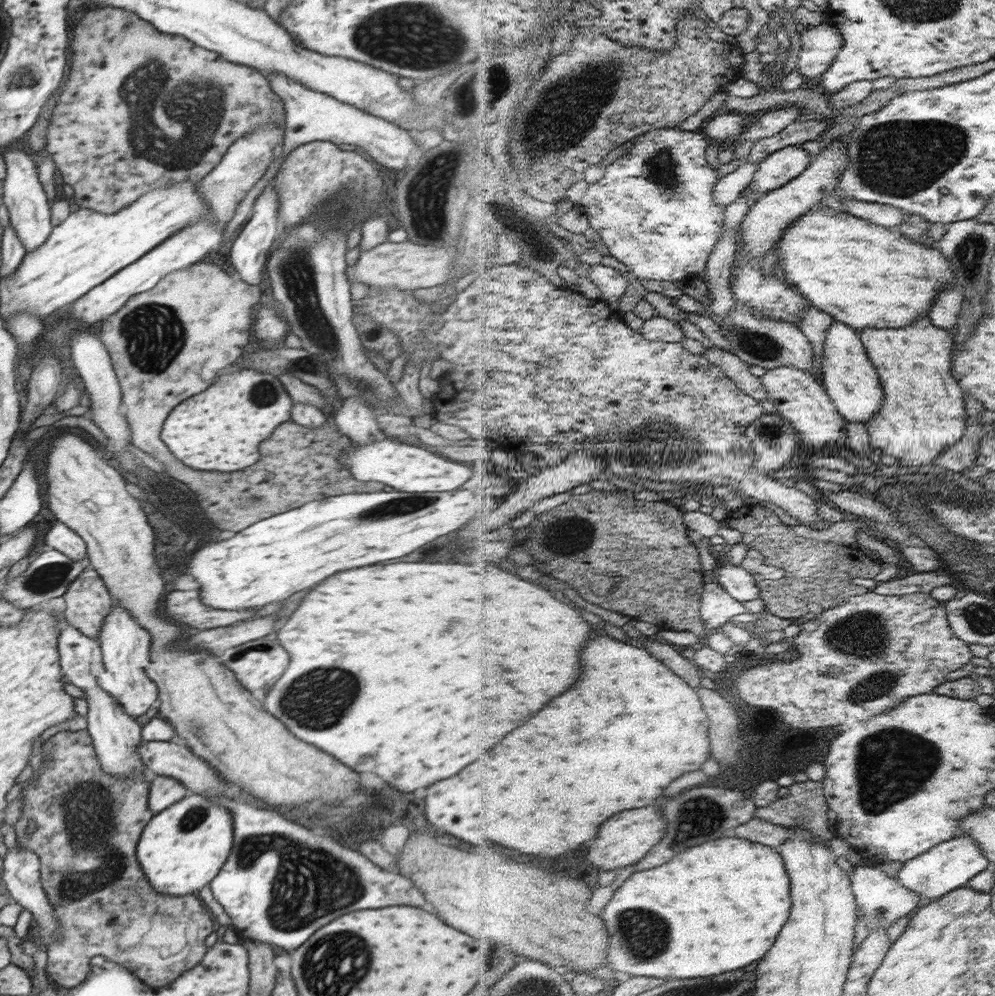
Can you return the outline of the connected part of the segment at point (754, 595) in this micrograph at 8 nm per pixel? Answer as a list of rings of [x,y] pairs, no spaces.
[[[720,564],[717,568],[717,580],[740,602],[750,602],[750,600],[761,598],[762,590],[756,575],[748,572],[744,566]]]

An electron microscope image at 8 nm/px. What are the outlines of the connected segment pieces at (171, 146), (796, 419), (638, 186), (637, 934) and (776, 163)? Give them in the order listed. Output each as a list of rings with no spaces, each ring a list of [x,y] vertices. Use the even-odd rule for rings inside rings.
[[[98,7],[94,12],[86,12],[82,20],[74,28],[72,39],[71,74],[59,94],[47,128],[47,154],[53,158],[57,169],[62,174],[63,182],[72,186],[74,198],[81,209],[90,208],[104,214],[114,214],[125,206],[136,202],[137,198],[154,189],[164,189],[164,186],[174,186],[183,180],[203,179],[216,166],[228,150],[228,147],[238,138],[251,133],[265,122],[274,121],[284,126],[284,103],[269,85],[262,72],[251,66],[228,62],[217,53],[205,50],[180,35],[160,32],[153,24],[142,20],[137,14],[124,8]]]
[[[788,365],[769,369],[769,373],[761,379],[770,392],[770,400],[778,407],[778,414],[790,420],[804,442],[814,447],[819,454],[821,450],[834,450],[836,445],[842,445],[839,443],[848,439],[847,419],[836,407],[824,383],[814,373]]]
[[[679,128],[656,129],[636,139],[631,151],[607,167],[605,176],[589,187],[581,201],[580,208],[590,217],[593,228],[602,236],[603,242],[610,248],[611,254],[625,262],[640,279],[680,282],[680,280],[690,281],[694,278],[701,278],[705,281],[708,261],[718,249],[719,242],[722,241],[723,230],[727,226],[728,209],[718,205],[714,196],[716,185],[720,179],[718,179],[718,169],[709,161],[707,155],[712,139],[704,131],[688,131]]]
[[[722,838],[714,840],[696,848],[686,850],[684,854],[678,854],[668,866],[660,866],[654,870],[636,872],[616,894],[616,898],[606,908],[606,922],[608,930],[612,934],[612,952],[609,954],[609,966],[619,973],[620,977],[654,976],[656,978],[700,978],[700,976],[716,976],[730,970],[744,968],[760,958],[764,958],[772,946],[778,942],[778,936],[782,934],[784,926],[790,920],[792,912],[792,880],[788,873],[787,862],[784,855],[773,846],[766,846],[762,842],[754,842],[748,838]]]
[[[801,145],[779,150],[759,164],[751,188],[759,197],[778,190],[806,172],[813,159],[810,152]]]

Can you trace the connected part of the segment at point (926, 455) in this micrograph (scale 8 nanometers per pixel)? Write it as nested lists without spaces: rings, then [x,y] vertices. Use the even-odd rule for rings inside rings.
[[[928,316],[920,318],[920,322],[912,324],[910,328],[866,328],[864,344],[872,354],[876,366],[880,366],[880,378],[884,382],[884,389],[888,392],[888,402],[884,410],[870,422],[869,431],[873,446],[882,449],[883,453],[896,456],[906,466],[933,465],[933,461],[940,457],[946,448],[957,443],[967,431],[966,410],[964,410],[964,396],[958,382],[952,378],[950,372],[950,358],[954,340],[948,330],[936,328]]]

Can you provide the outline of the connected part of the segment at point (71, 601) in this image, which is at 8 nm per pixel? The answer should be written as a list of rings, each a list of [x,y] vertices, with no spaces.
[[[89,567],[81,571],[66,589],[61,596],[66,603],[62,617],[70,627],[99,642],[100,629],[114,603],[102,577]]]

